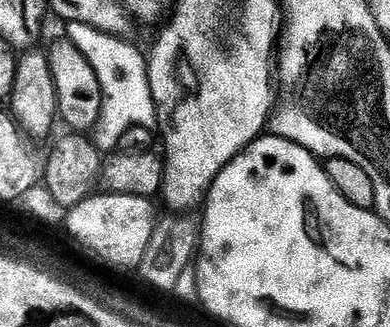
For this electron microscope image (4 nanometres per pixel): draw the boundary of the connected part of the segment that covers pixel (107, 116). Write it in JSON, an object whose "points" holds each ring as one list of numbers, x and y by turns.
{"points":[[93,28,89,31,89,36,70,36,67,39,79,46,99,78,101,115,91,136,97,149,101,152,114,151,119,140,133,128,156,129,157,111,150,88,148,59,143,54,117,56,121,52,122,41]]}

